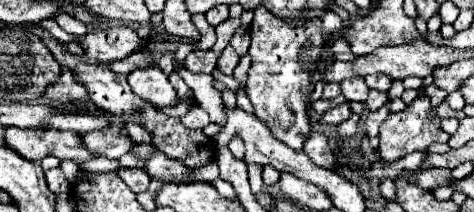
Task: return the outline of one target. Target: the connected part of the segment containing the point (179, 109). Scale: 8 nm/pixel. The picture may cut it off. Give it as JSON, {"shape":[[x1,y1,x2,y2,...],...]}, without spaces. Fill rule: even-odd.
{"shape":[[178,98,178,104,174,104,174,108,162,108,162,112,166,112,166,116,184,116,188,110,190,110,190,106,194,104,194,100,190,98,190,100,184,100,184,98]]}

